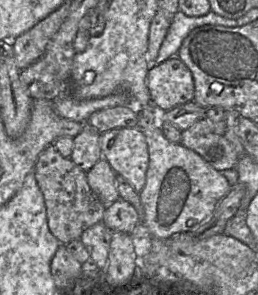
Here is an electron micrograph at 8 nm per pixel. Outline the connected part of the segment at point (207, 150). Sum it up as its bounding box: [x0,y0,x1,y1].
[181,117,240,172]

